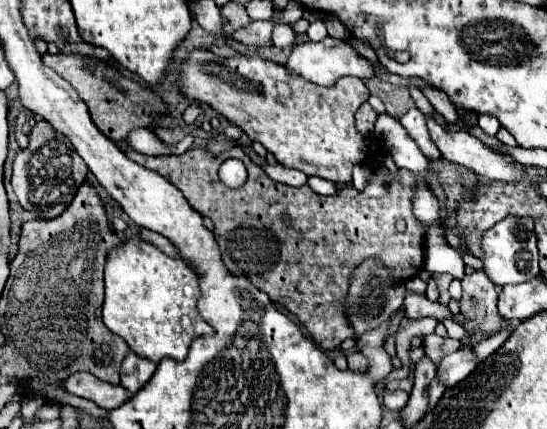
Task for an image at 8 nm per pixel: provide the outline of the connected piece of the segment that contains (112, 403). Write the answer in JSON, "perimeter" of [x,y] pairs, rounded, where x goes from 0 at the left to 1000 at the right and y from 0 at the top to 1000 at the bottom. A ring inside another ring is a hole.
{"perimeter":[[[161,867],[128,872],[128,876],[117,886],[117,904],[121,904],[128,918],[161,928],[161,932],[176,937],[183,951],[194,951],[194,956],[205,956],[205,951],[227,942],[227,937],[241,923],[230,904],[208,900],[208,895],[197,895],[197,890],[186,890],[186,886],[172,881],[172,876],[161,872]]]}

